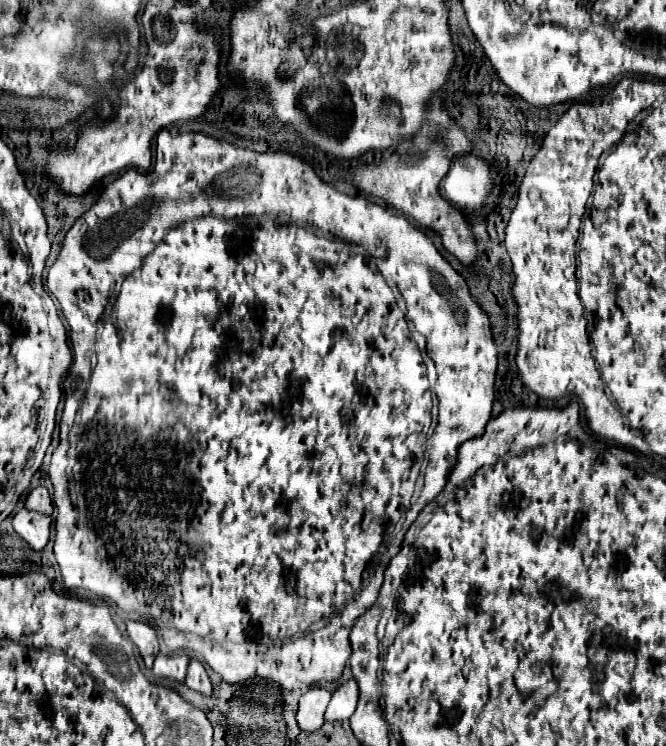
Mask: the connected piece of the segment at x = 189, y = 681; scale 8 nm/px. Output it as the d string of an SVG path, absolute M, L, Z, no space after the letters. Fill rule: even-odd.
M190 659L188 677L184 679L184 683L186 683L188 689L194 689L198 693L204 693L204 695L210 695L212 693L212 683L210 683L210 679L206 675L204 665L198 659Z

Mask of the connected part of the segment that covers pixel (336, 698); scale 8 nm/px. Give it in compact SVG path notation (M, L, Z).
M354 679L346 681L332 693L332 701L326 709L326 721L344 721L350 719L358 701L358 685Z

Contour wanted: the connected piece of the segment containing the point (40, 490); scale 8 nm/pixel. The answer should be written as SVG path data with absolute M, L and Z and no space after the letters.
M42 485L30 491L30 495L26 497L26 503L24 503L24 507L26 507L26 509L30 509L30 511L48 513L48 515L52 515L52 511L54 511L52 497L50 497L48 489L46 489L46 487L42 487Z

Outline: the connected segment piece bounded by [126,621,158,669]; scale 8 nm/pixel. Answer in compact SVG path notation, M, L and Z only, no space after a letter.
M126 621L126 631L128 631L128 637L132 639L132 643L140 649L140 655L142 655L146 667L150 669L154 657L158 655L156 631L148 623L142 623L142 621Z

